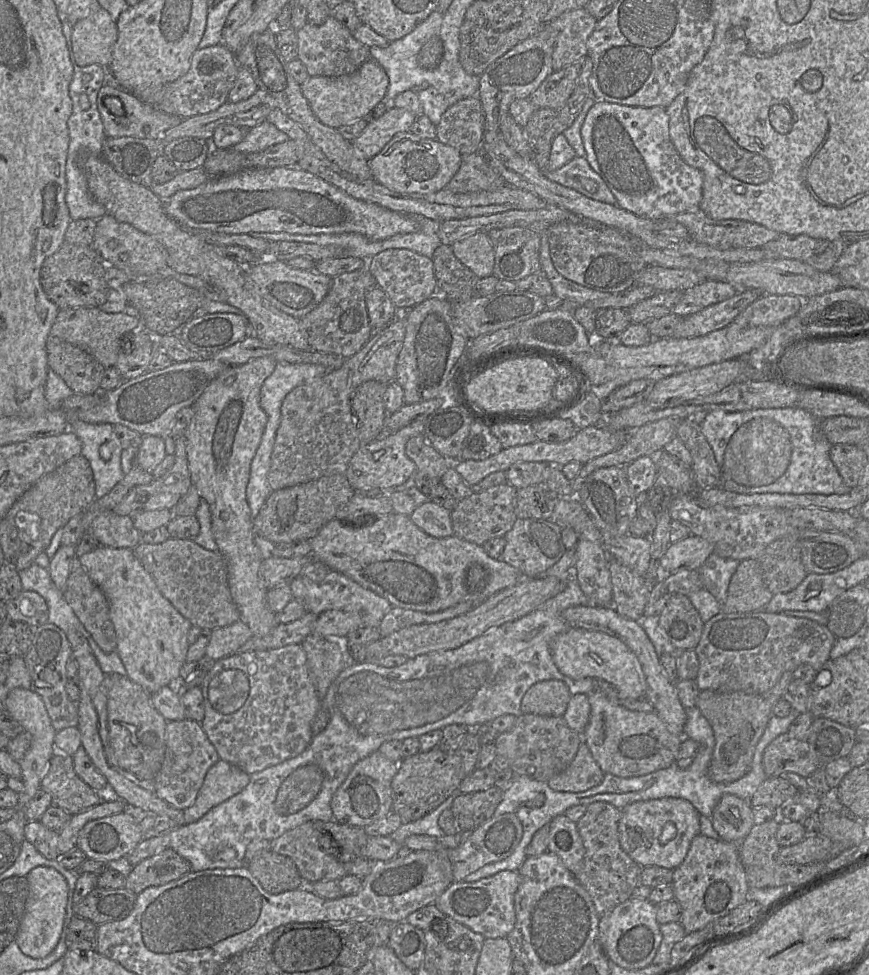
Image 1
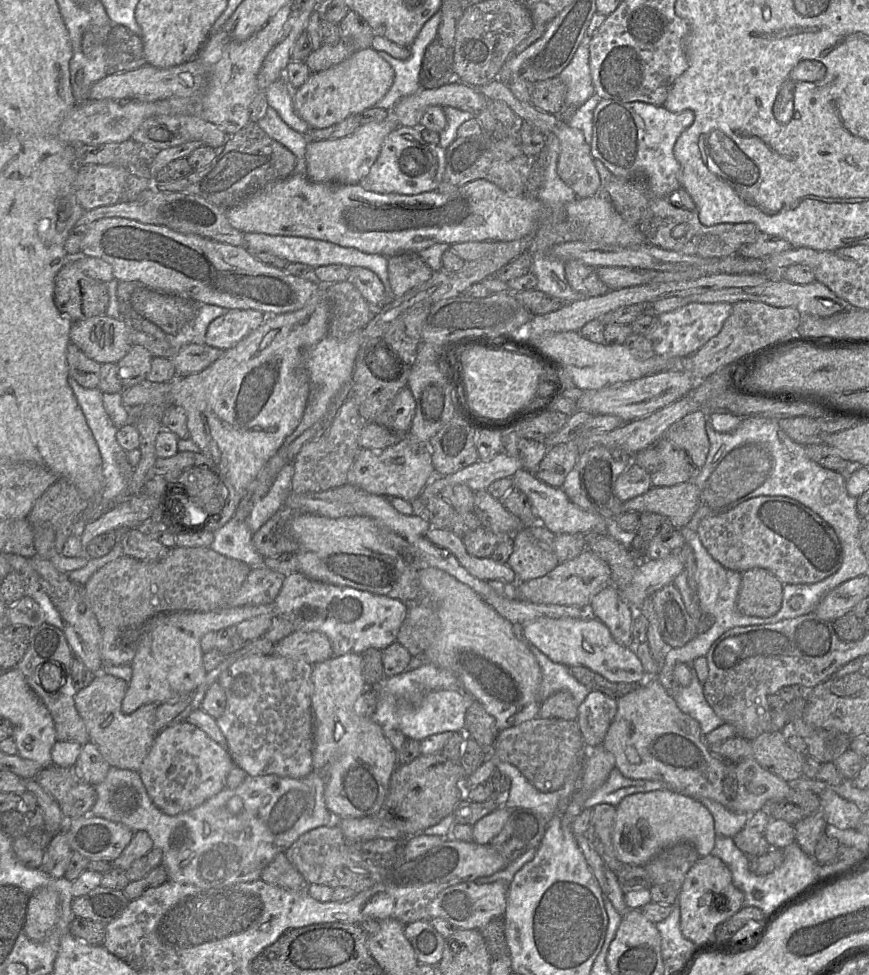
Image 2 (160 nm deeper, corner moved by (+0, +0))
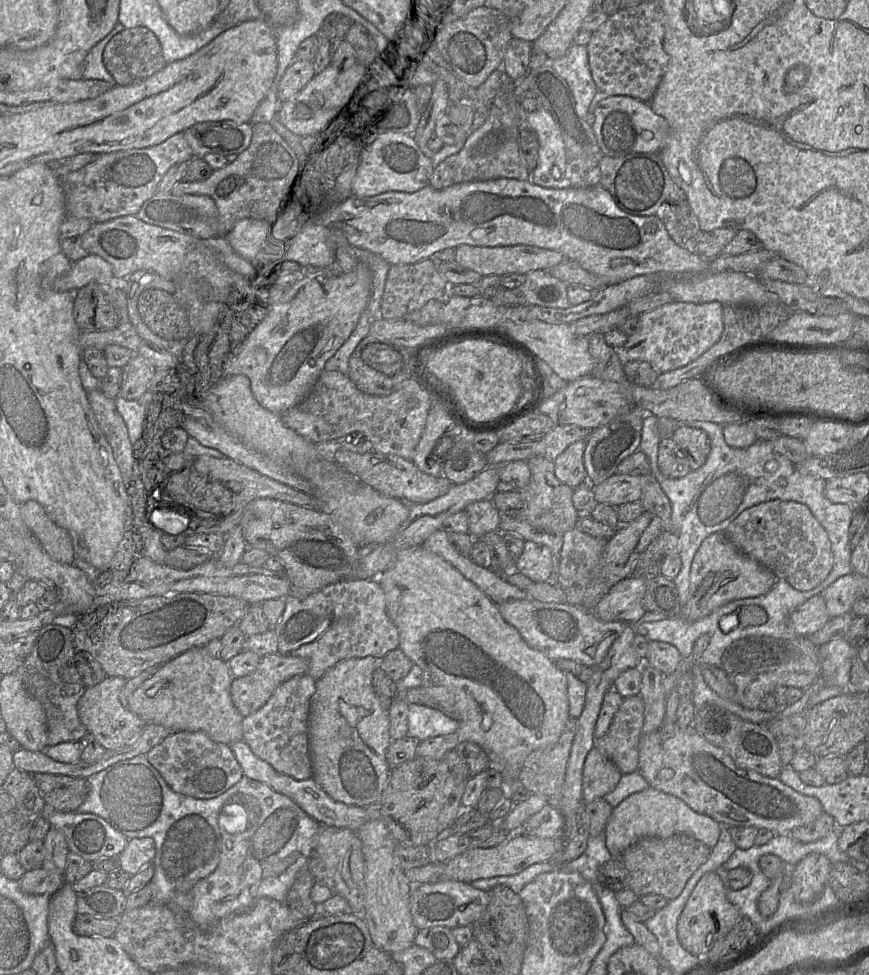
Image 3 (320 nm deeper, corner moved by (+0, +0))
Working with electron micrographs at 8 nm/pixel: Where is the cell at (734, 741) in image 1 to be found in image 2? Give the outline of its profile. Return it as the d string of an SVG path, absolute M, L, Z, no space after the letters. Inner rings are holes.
M656 677L647 678L631 693L616 699L617 712L602 746L613 755L615 768L625 778L660 781L681 795L695 800L709 798L732 812L747 814L792 792L788 782L758 764L751 741L736 736L709 745L699 723L678 708Z

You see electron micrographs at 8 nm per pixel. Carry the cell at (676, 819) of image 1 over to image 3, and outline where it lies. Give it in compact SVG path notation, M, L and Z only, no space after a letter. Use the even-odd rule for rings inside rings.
M652 787L630 795L613 808L604 829L605 844L613 858L619 858L626 849L641 838L668 838L676 834L690 836L713 849L718 842L720 832L719 823L711 817L697 813L679 798Z

